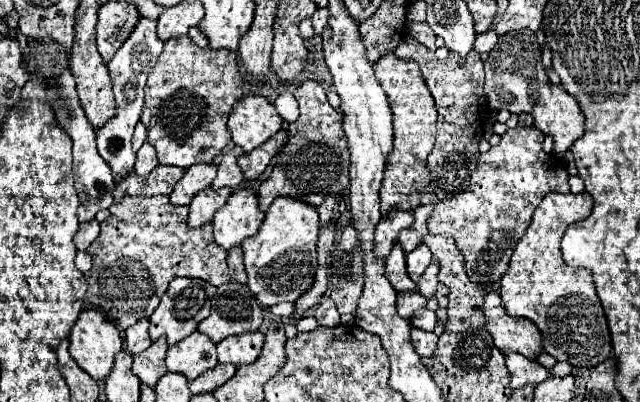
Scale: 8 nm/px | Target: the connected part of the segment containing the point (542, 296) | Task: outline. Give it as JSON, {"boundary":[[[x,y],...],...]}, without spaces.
{"boundary":[[[549,193],[549,195],[545,195],[543,201],[539,203],[539,207],[535,209],[531,225],[527,227],[527,231],[523,233],[523,237],[519,239],[519,243],[511,255],[509,269],[501,277],[501,291],[499,291],[503,305],[505,305],[509,315],[531,319],[539,327],[539,331],[543,335],[545,353],[553,355],[557,361],[567,361],[573,367],[599,365],[601,361],[611,357],[611,349],[613,349],[609,325],[607,325],[601,301],[595,293],[591,271],[571,269],[567,263],[563,263],[561,247],[559,247],[565,229],[571,223],[581,221],[581,217],[587,217],[591,213],[591,207],[593,207],[593,199],[589,193],[577,193],[577,195],[573,195],[573,193]]]}

